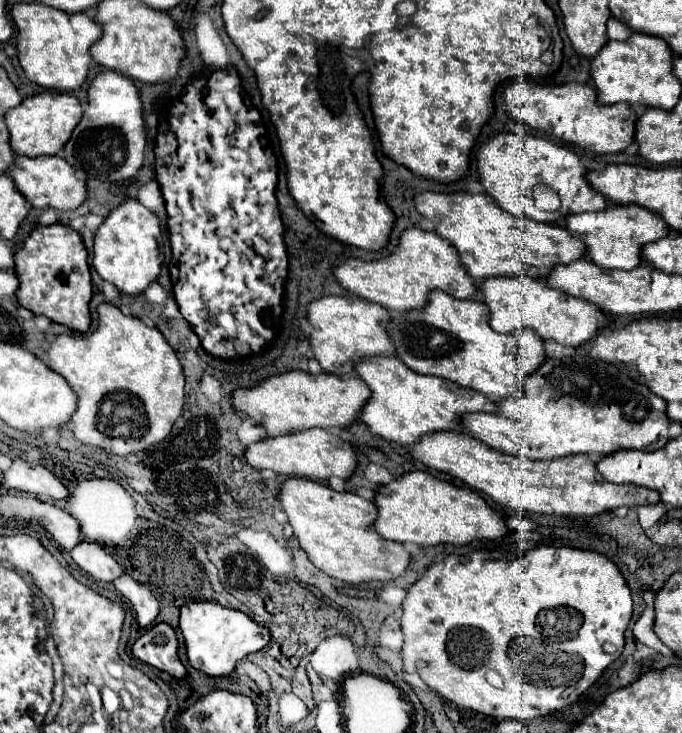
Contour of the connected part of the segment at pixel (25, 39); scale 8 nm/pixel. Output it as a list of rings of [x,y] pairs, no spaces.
[[[20,2],[12,6],[10,16],[18,32],[18,62],[30,82],[60,92],[72,92],[84,84],[92,60],[88,48],[100,38],[100,26],[88,14],[68,14],[40,2]]]

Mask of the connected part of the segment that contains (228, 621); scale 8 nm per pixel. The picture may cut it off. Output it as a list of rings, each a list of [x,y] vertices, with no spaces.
[[[210,600],[184,604],[180,608],[180,630],[186,640],[190,666],[208,676],[228,676],[240,658],[262,650],[270,640],[268,630],[250,620],[244,612],[224,608]]]

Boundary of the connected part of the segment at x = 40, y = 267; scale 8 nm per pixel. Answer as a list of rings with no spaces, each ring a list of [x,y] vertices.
[[[56,222],[52,226],[36,226],[30,232],[30,236],[24,240],[22,248],[14,254],[14,262],[16,262],[16,276],[20,282],[20,286],[16,290],[16,298],[18,298],[20,306],[24,306],[26,310],[30,310],[34,314],[46,316],[52,322],[64,324],[76,332],[86,332],[90,328],[88,302],[92,296],[92,278],[90,278],[90,268],[88,268],[88,254],[86,254],[84,242],[76,230],[72,230],[70,226],[64,226],[60,222]]]

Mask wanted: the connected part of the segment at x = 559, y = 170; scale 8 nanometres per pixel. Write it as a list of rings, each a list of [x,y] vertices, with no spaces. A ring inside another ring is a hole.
[[[496,134],[488,138],[476,152],[476,166],[480,184],[496,204],[512,214],[524,216],[537,222],[556,222],[568,214],[600,212],[606,208],[606,200],[594,192],[584,180],[586,168],[580,164],[580,156],[572,148],[554,144],[548,138],[534,134]],[[536,186],[550,186],[562,200],[557,211],[537,210],[534,206],[533,189]]]

